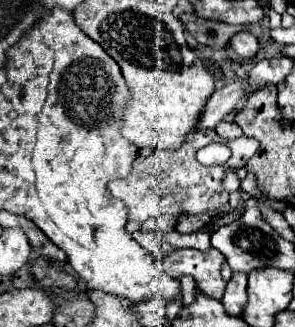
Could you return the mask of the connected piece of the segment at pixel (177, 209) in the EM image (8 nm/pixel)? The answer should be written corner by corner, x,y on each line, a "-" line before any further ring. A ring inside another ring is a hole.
198,129
196,133
192,133
192,137
188,137
188,141
184,141
184,145
178,151
156,149
148,157
138,155
134,161
134,169
128,177
110,181
108,183
110,193
120,201
124,201
124,205
128,207
128,221
144,223
146,219
160,215
182,217
182,215
200,215
200,213
222,209
228,203
228,193
224,193
220,187
222,177
228,173
228,169
246,165
246,161
256,153
258,141
252,141
248,137
232,139
226,143
232,149
232,157
226,161
226,165
204,167
196,161
196,151
214,141
220,141
214,129

